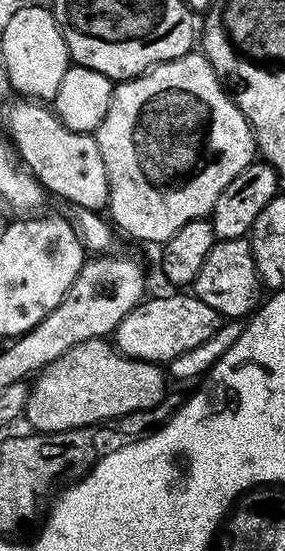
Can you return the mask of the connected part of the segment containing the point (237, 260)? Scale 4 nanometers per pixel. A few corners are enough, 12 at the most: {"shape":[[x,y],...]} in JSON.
{"shape":[[247,238],[217,241],[190,291],[225,320],[251,316],[262,284]]}

